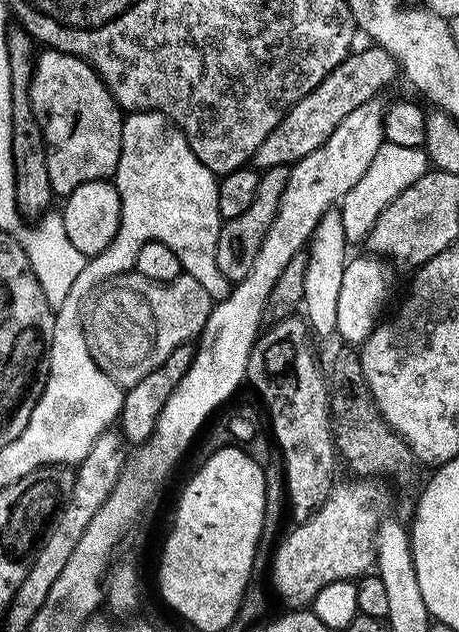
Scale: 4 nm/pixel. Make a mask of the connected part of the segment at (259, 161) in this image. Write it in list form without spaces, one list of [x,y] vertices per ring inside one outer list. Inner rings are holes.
[[[371,48],[364,49],[361,53],[349,53],[345,61],[338,63],[338,67],[334,67],[334,71],[330,71],[330,75],[326,75],[326,79],[322,79],[314,91],[310,91],[310,95],[298,99],[298,103],[290,106],[278,127],[274,127],[274,131],[262,139],[258,151],[254,151],[251,164],[261,171],[295,165],[310,155],[310,151],[318,151],[318,147],[322,147],[322,143],[334,135],[338,123],[342,123],[350,111],[358,111],[362,103],[380,97],[383,89],[395,79],[396,73],[398,77],[398,66],[385,49]]]

